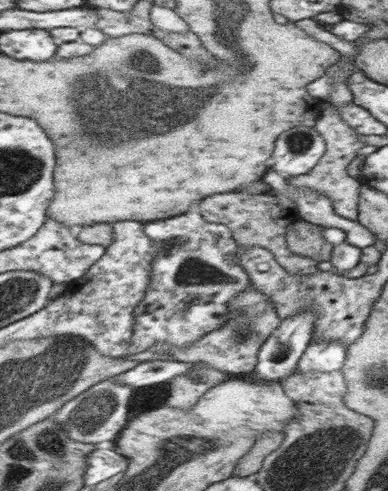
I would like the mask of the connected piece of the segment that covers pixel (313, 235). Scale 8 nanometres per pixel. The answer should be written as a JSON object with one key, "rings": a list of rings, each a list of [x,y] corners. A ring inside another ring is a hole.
{"rings":[[[306,220],[298,221],[288,229],[288,246],[292,252],[316,258],[316,261],[328,261],[332,257],[333,247],[330,242],[324,240],[322,231],[322,226]]]}

